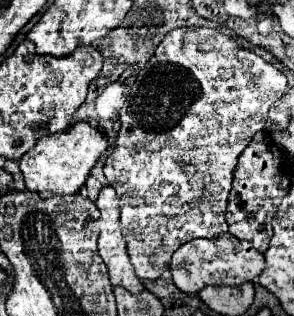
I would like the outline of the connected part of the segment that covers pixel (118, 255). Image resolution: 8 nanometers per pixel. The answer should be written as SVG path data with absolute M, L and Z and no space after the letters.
M108 185L100 191L96 205L100 209L100 219L98 219L98 251L100 257L104 259L108 273L110 273L110 283L120 285L130 293L140 293L144 291L142 281L134 273L134 265L128 257L126 251L126 241L122 237L122 227L120 227L120 209L118 209L118 197L116 191Z

